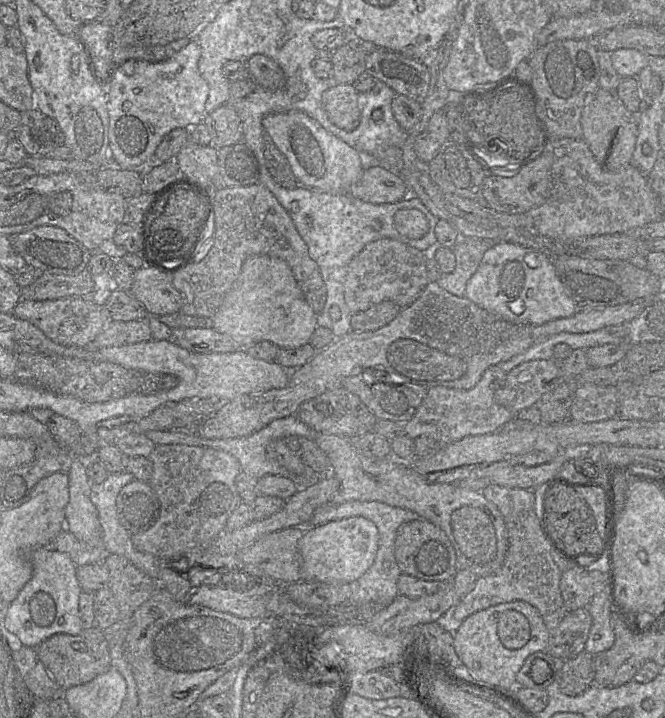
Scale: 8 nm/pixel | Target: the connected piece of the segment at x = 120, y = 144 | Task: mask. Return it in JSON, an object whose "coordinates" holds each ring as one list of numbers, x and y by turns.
{"coordinates":[[191,38,191,42,185,48,162,62,128,60,105,84,109,153,118,168,130,170,150,164,154,159,155,150,169,132,176,128,191,128,203,123,209,86,199,73,200,56,201,47]]}

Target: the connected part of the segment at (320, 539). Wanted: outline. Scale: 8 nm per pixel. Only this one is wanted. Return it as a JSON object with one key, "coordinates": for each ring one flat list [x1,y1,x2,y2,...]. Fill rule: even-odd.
{"coordinates":[[348,517,309,527,299,541,302,580,351,583,373,564,378,549,378,529,364,517]]}

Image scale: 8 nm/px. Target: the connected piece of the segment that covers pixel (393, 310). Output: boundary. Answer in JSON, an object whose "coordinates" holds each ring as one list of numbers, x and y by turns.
{"coordinates":[[384,300,365,311,351,315,351,331,365,332,377,330,391,322,401,307,390,300]]}

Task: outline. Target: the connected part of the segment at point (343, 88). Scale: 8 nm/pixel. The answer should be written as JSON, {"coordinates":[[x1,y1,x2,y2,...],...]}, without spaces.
{"coordinates":[[337,84,322,93,322,106,331,123,353,131,360,123,358,91,352,84]]}

